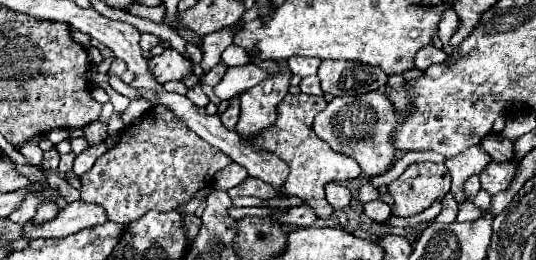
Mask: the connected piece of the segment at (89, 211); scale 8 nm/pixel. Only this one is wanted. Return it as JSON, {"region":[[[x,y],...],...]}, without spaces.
{"region":[[[77,200],[77,202],[67,204],[67,208],[63,208],[57,214],[57,218],[53,218],[51,222],[45,222],[41,226],[33,226],[31,222],[23,224],[23,232],[31,240],[35,240],[35,238],[63,238],[63,236],[75,234],[79,230],[99,226],[101,222],[107,222],[105,210],[101,210],[101,206],[93,206],[89,202]]]}

